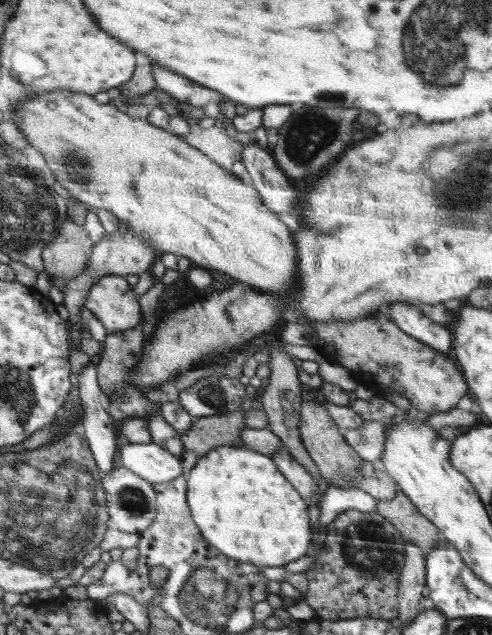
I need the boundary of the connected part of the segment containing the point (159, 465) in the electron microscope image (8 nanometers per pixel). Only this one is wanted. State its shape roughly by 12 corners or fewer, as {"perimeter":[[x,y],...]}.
{"perimeter":[[154,442],[127,443],[123,466],[152,484],[185,475],[181,456]]}

